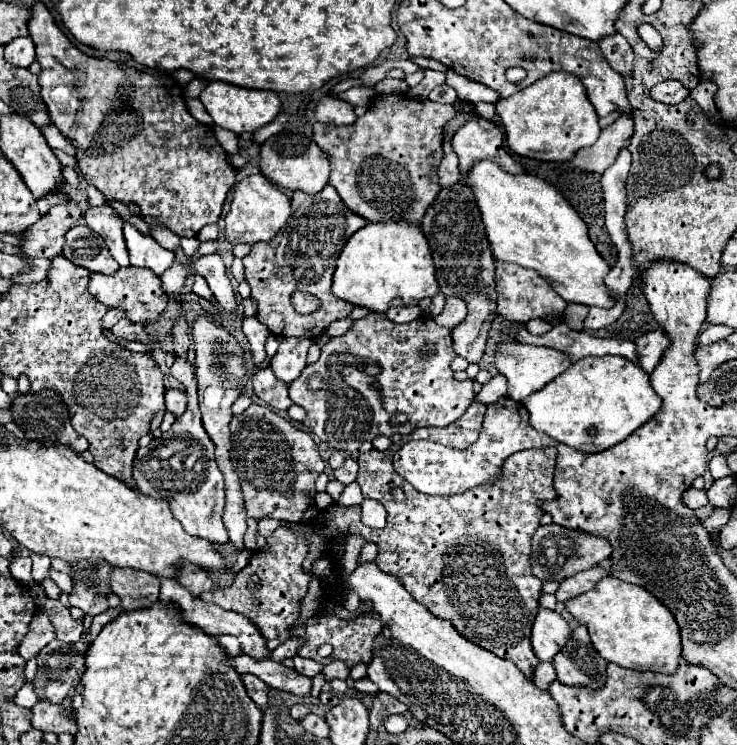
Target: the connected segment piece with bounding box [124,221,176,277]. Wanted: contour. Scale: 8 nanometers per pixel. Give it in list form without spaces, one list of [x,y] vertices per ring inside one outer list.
[[[130,221],[124,223],[124,239],[130,253],[130,265],[152,269],[158,277],[174,265],[174,251],[160,247],[154,237],[140,233]]]

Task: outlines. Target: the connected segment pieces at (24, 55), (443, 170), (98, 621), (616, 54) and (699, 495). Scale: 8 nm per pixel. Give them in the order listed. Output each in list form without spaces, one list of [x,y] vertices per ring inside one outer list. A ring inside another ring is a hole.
[[[18,37],[6,45],[6,61],[14,67],[28,67],[34,61],[34,43],[30,37]]]
[[[444,131],[444,159],[438,169],[438,177],[440,177],[442,187],[446,187],[446,183],[454,185],[458,181],[458,157],[452,151],[452,137],[454,137],[454,133]]]
[[[110,608],[106,612],[93,618],[92,624],[89,629],[91,638],[87,639],[88,643],[91,643],[95,639],[98,633],[100,633],[100,631],[103,629],[104,625],[108,624],[110,621],[113,621],[115,619],[113,617],[119,614],[119,612],[118,613],[112,612],[112,610],[113,609]]]
[[[620,33],[604,37],[600,43],[600,51],[604,53],[608,65],[620,73],[622,77],[630,77],[634,71],[634,51],[630,49],[630,43]]]
[[[690,487],[688,491],[682,493],[682,503],[690,509],[698,509],[698,507],[704,507],[708,503],[708,497],[706,497],[706,491],[702,489],[694,489]]]

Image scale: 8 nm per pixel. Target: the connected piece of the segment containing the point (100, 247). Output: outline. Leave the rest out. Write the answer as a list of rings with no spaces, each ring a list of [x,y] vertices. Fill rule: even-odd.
[[[76,225],[66,233],[66,245],[62,255],[72,263],[96,273],[112,275],[120,269],[114,257],[110,257],[106,241],[102,241],[102,237],[98,237],[98,233],[94,233],[86,225]]]

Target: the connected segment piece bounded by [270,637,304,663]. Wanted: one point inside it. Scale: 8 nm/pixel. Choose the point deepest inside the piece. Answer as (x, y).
(289, 648)

